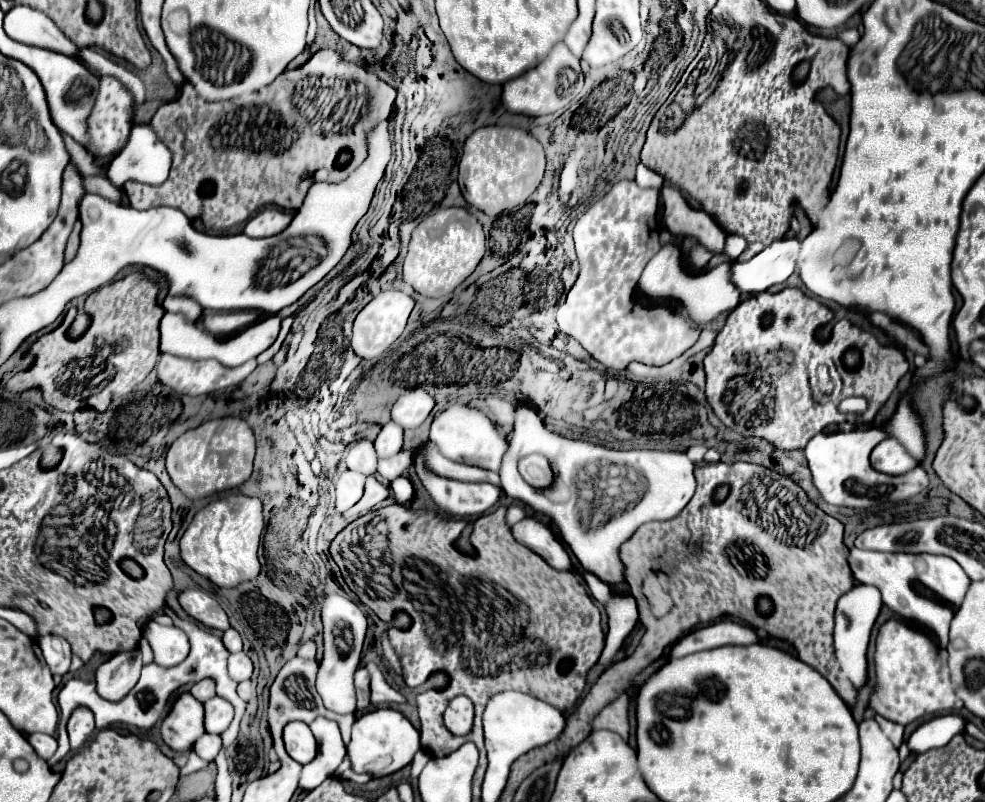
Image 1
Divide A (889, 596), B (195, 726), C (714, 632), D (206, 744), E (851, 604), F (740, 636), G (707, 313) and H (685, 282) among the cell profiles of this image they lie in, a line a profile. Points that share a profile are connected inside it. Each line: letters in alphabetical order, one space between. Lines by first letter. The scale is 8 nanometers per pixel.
A
B
C F
D
E
G H

